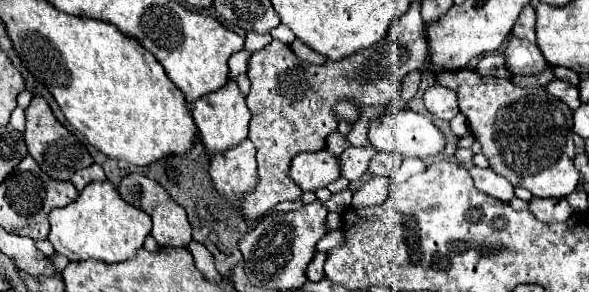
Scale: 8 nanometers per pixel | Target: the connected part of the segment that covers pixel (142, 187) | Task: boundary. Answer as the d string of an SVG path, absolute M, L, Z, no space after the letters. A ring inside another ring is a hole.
M129 174L127 178L123 178L117 186L117 192L121 194L121 198L125 202L129 202L131 206L135 208L141 208L143 212L147 212L153 220L153 230L151 230L151 236L161 244L161 246L183 246L187 248L189 242L191 242L191 226L187 222L187 214L185 210L171 200L171 196L151 178L143 176L143 174Z

